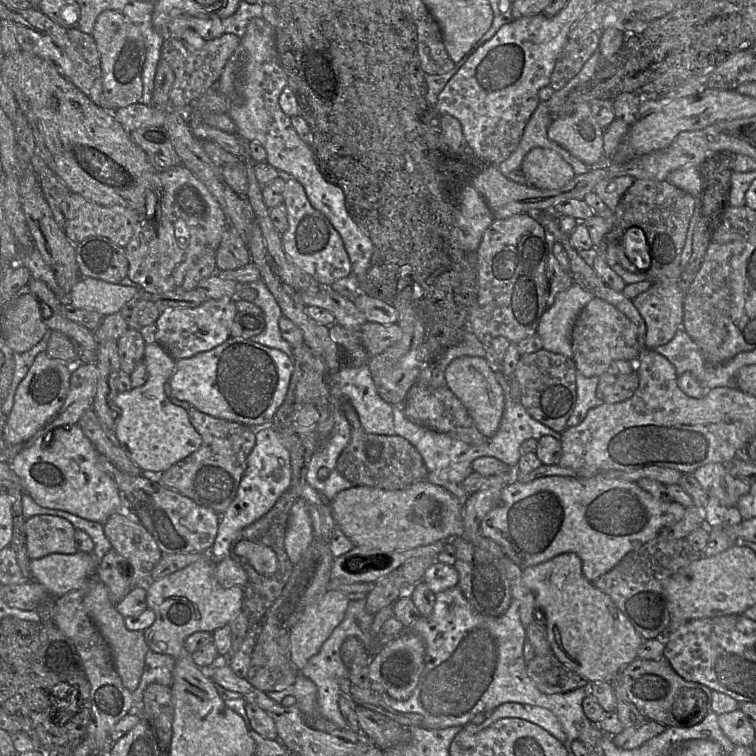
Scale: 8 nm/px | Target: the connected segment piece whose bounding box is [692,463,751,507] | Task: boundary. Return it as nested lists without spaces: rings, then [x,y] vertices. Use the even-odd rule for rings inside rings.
[[[721,463],[706,464],[692,474],[708,496],[718,498],[727,507],[736,506],[738,499],[751,487],[750,483],[731,476]]]

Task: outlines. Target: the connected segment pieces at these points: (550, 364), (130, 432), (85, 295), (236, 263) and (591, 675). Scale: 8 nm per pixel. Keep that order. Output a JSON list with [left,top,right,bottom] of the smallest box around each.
[[512,348,576,433],[115,342,202,473],[68,278,136,317],[215,228,251,270],[522,552,645,682]]

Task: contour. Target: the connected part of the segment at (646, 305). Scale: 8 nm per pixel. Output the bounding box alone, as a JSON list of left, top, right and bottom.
[632,278,684,349]

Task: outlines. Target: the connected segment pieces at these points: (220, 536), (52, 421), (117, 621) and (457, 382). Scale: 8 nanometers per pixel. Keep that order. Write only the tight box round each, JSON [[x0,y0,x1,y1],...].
[[210,425,292,561],[10,363,98,465],[83,579,150,692],[445,357,505,438]]

